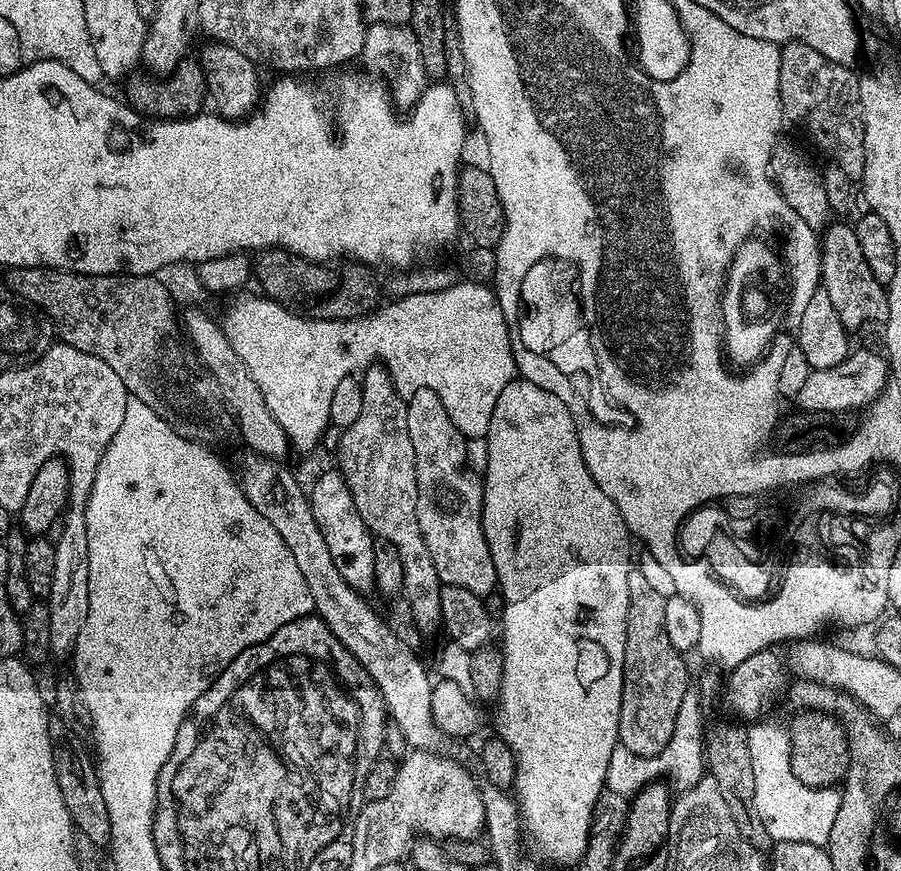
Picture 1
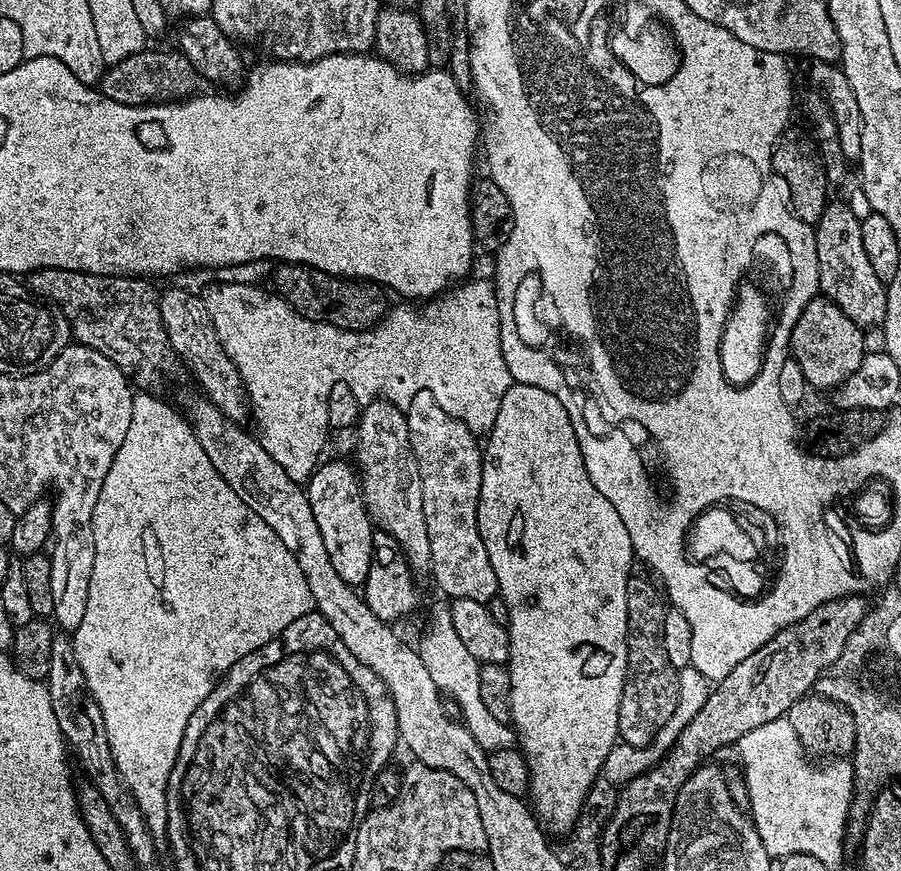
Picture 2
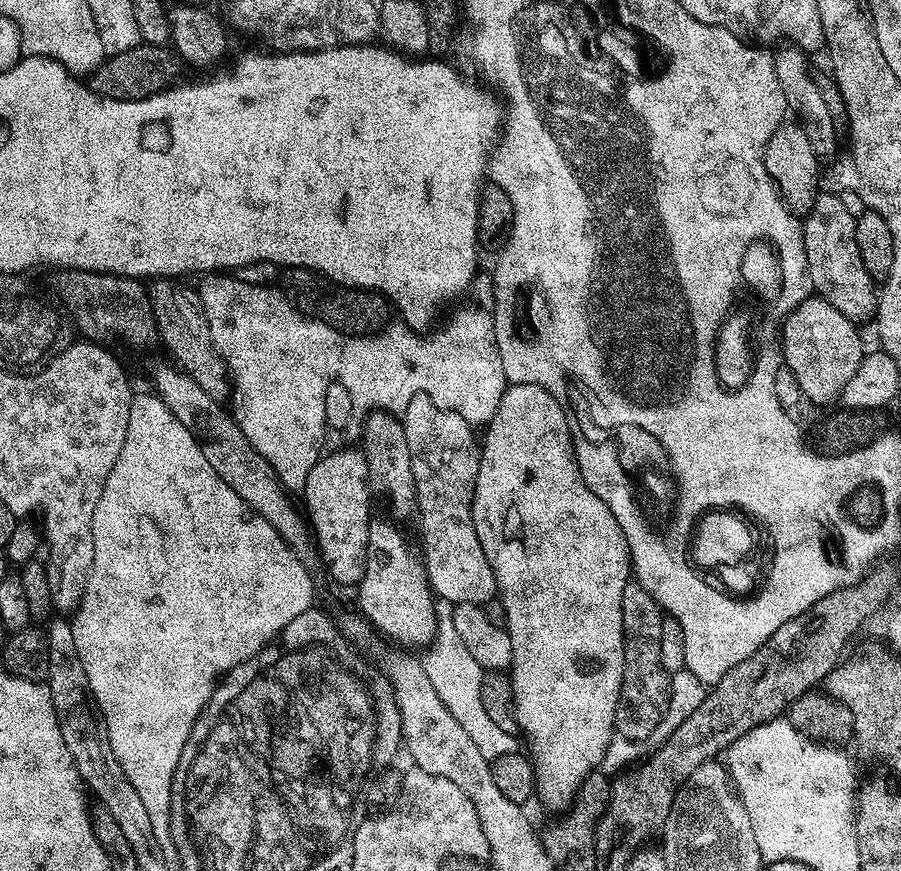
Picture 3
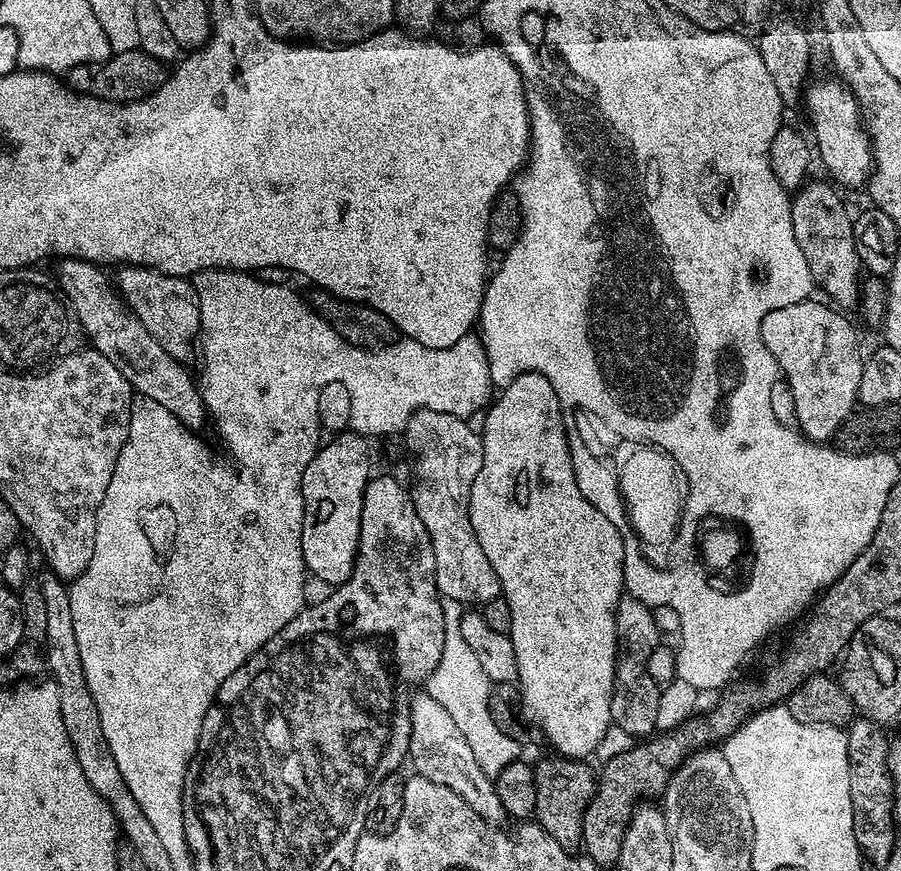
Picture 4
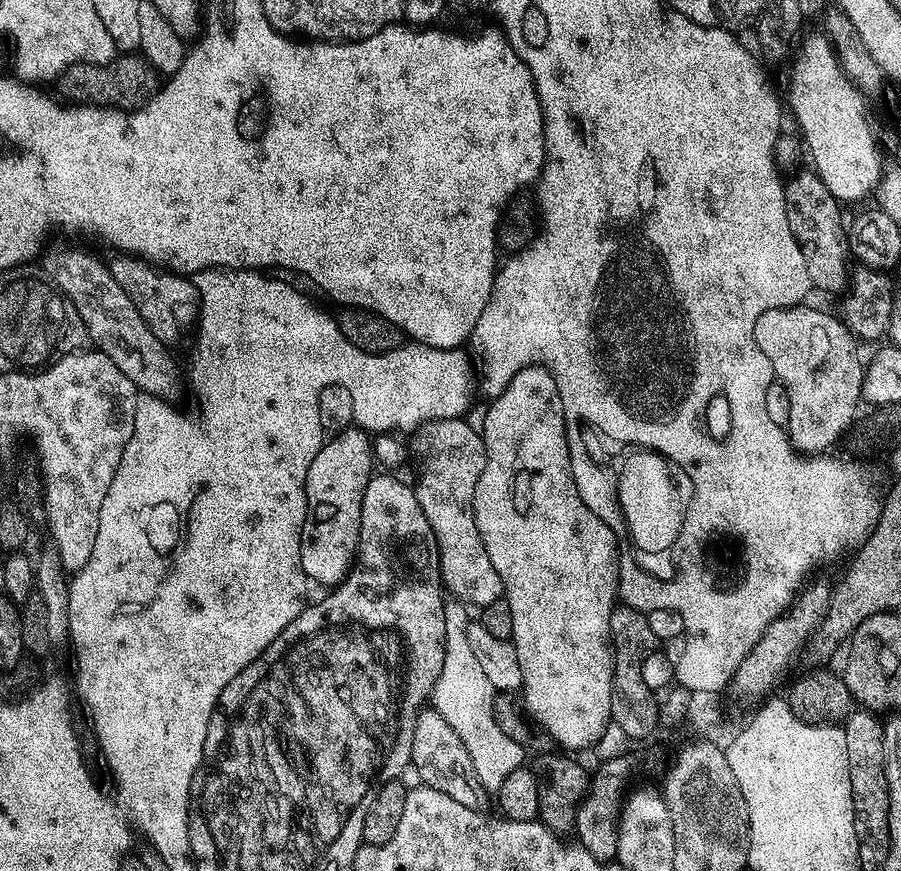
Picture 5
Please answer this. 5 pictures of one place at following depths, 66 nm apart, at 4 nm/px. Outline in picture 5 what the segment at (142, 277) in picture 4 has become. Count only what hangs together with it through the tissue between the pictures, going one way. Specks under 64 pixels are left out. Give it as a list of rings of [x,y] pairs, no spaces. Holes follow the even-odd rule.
[[[116,254],[113,260],[107,261],[110,274],[114,274],[114,282],[126,290],[130,302],[142,314],[146,326],[159,338],[165,346],[180,336],[180,331],[198,316],[198,293],[195,283],[187,275],[169,272],[155,264],[150,264],[139,256],[131,254]]]

